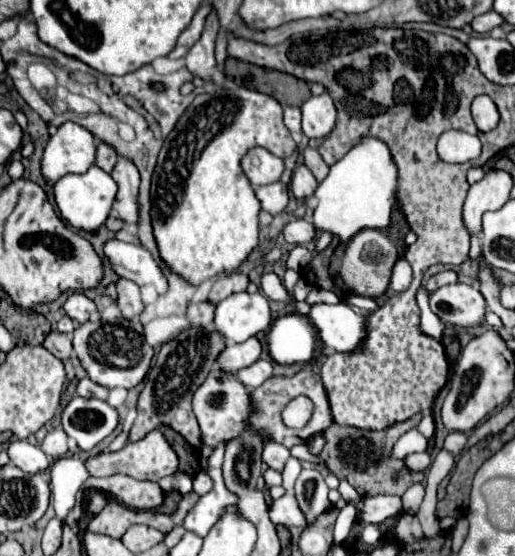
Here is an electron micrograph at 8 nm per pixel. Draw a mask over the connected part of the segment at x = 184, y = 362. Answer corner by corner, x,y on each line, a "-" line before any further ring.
188,328
162,346
162,350
156,356
156,364
146,374
146,386
138,398
138,416
130,428
128,442
144,438
148,432
158,430
160,426
170,426
178,434
182,434
186,442
194,448
202,444
200,428
192,412
192,396
194,390
198,390
198,386
206,380
206,374
212,370
216,356
220,354
220,348
224,348
222,336
218,332
206,334
200,328

